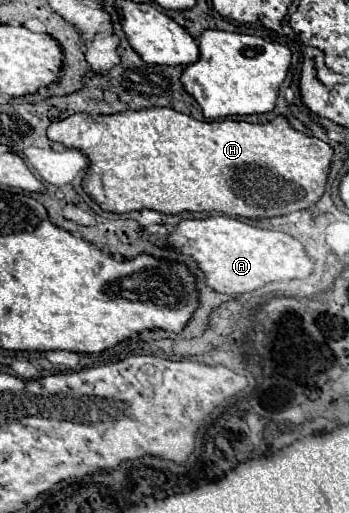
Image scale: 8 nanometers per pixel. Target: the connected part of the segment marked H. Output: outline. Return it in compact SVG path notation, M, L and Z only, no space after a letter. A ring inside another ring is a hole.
M150 107L142 111L124 111L114 115L76 113L54 121L48 127L48 139L78 149L88 159L84 191L108 213L128 213L152 209L158 213L224 213L230 217L272 217L302 211L314 205L326 187L326 175L332 161L328 143L292 129L286 117L268 123L246 123L234 119L198 121L168 107ZM90 175L100 177L100 185L90 185Z

